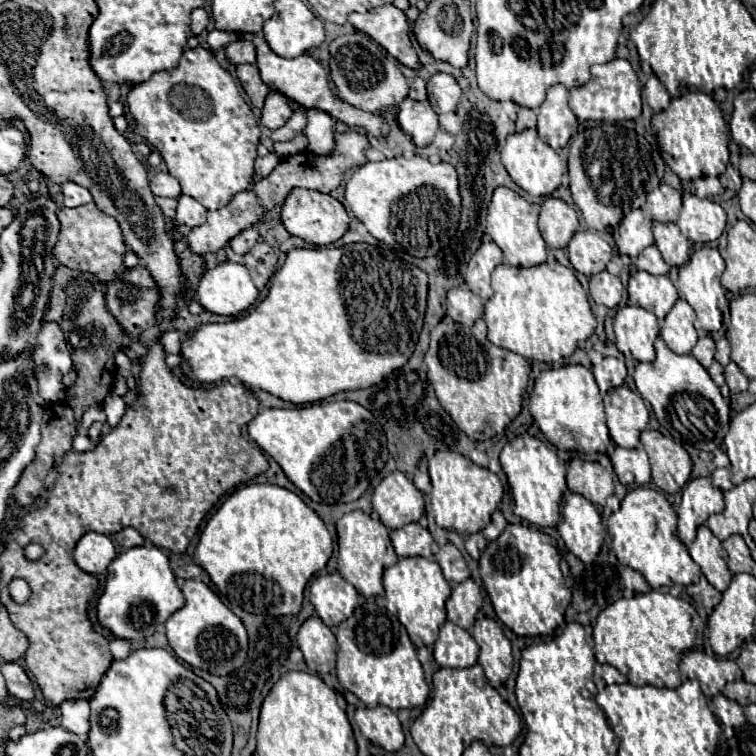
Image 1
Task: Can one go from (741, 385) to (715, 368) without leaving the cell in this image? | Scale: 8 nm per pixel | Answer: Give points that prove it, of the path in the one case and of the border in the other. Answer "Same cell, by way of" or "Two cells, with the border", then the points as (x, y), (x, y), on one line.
Two cells, with the border (725, 368), (724, 377), (726, 383), (728, 384), (729, 390), (731, 391), (731, 394)

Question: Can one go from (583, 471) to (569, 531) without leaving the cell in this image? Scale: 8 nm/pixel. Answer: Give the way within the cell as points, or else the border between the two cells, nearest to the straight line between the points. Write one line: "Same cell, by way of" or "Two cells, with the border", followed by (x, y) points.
Two cells, with the border (566, 491), (582, 495), (582, 497), (588, 499), (590, 503), (593, 503), (595, 506), (597, 506), (598, 509), (600, 509)

